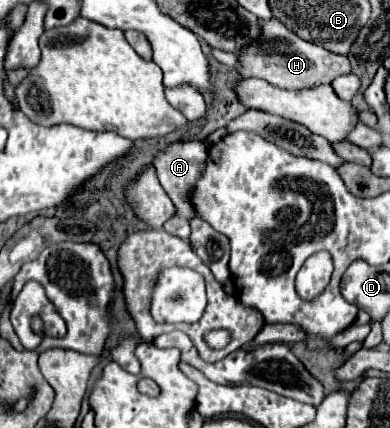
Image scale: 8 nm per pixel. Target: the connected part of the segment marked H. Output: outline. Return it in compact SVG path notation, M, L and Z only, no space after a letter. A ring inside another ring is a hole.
M278 19L264 21L262 41L254 47L242 49L238 53L238 57L240 57L238 71L244 77L258 77L258 79L276 83L278 87L284 87L284 89L308 89L308 87L328 85L334 81L332 83L334 91L338 91L338 95L342 95L342 99L348 99L348 101L360 89L360 79L354 73L350 73L348 57L336 55L332 51L326 51L318 45L312 45L312 43L300 39L296 33L286 29ZM340 75L344 75L344 77L340 77Z

